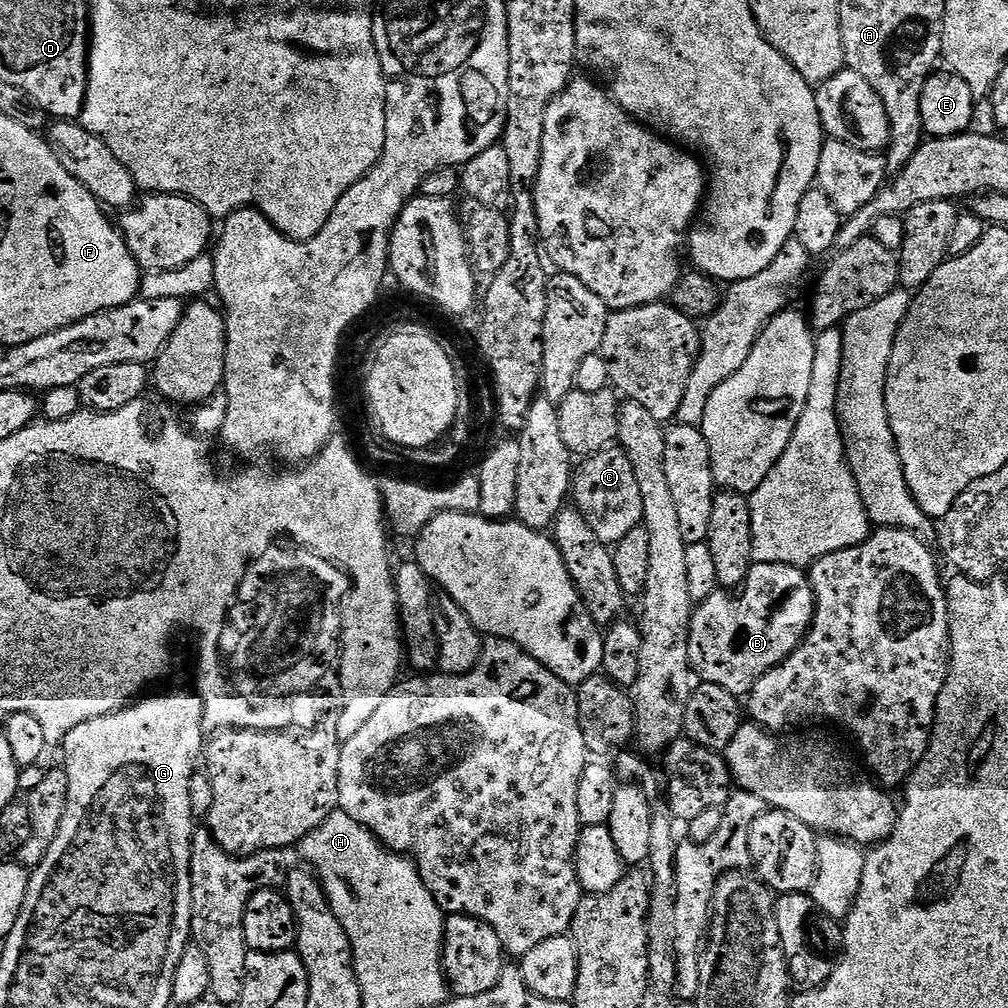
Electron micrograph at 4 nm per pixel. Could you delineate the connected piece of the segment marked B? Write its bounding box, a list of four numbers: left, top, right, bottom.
[688,563,816,697]

